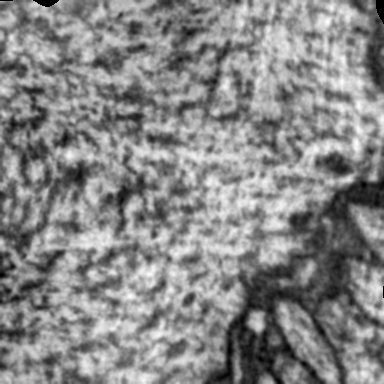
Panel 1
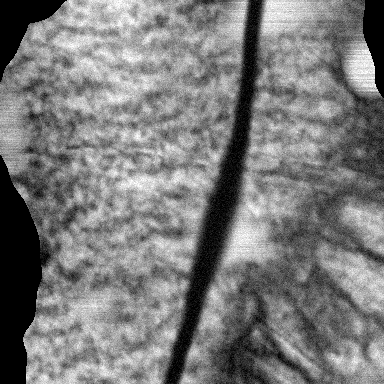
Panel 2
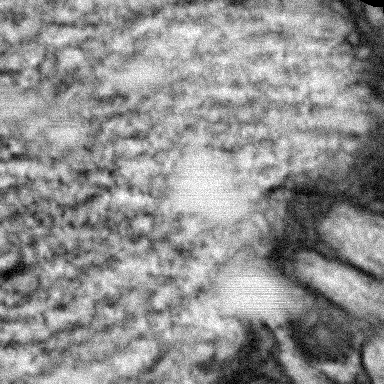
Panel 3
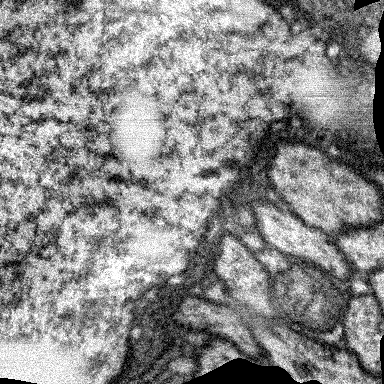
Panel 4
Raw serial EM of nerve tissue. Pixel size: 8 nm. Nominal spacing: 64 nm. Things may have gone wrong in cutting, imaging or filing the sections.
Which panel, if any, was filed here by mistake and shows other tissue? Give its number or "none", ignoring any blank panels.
none

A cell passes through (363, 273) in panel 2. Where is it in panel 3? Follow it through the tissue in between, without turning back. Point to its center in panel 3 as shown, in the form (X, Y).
(366, 297)

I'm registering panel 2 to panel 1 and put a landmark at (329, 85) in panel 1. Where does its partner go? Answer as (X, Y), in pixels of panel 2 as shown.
(294, 85)

